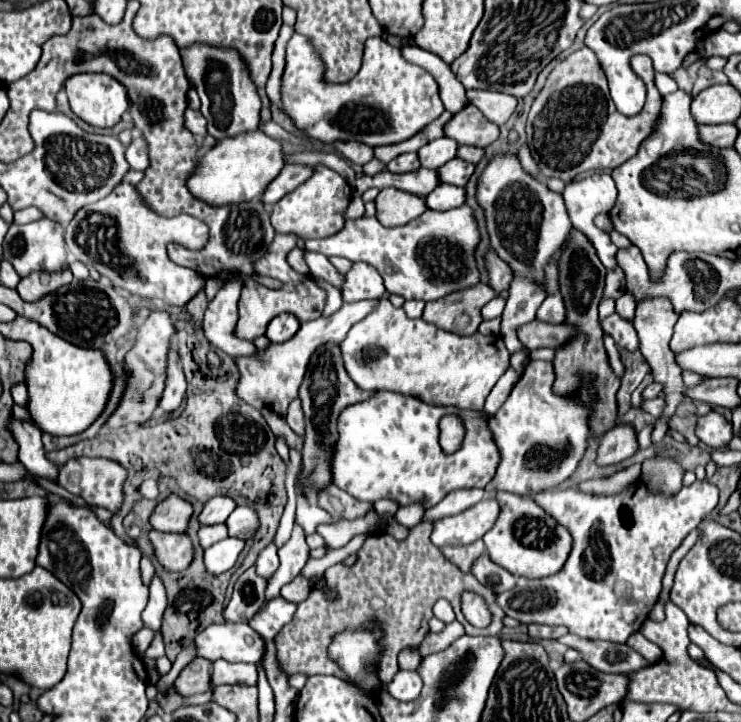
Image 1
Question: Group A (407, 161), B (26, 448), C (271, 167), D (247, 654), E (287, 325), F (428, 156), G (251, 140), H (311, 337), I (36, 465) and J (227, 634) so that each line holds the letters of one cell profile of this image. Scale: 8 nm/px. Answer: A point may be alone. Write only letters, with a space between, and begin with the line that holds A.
A
B I
C G
D J
E
F
H

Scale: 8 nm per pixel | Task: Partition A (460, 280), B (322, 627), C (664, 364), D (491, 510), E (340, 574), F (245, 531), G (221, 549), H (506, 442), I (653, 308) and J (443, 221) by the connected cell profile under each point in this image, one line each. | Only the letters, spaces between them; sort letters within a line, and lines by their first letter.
A J
B E
C I
D
F
G
H

